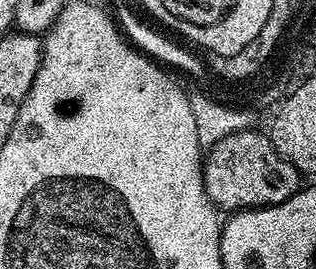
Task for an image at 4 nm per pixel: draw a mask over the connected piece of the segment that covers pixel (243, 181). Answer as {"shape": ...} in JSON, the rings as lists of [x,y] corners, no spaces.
{"shape":[[[254,128],[238,130],[234,134],[224,136],[215,146],[209,147],[202,168],[206,194],[214,201],[222,212],[237,212],[239,210],[257,210],[260,206],[275,206],[288,200],[300,188],[300,172],[286,158],[281,158],[274,143],[265,133],[257,134]]]}

